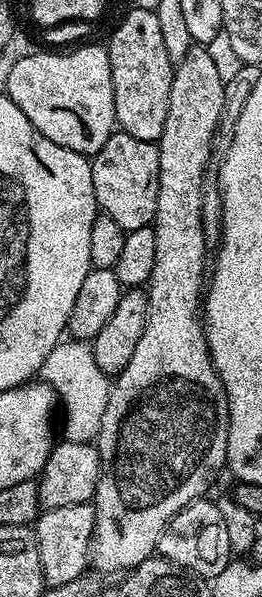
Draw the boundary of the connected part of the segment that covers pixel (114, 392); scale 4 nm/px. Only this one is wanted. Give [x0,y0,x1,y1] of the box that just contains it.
[89,44,229,573]

